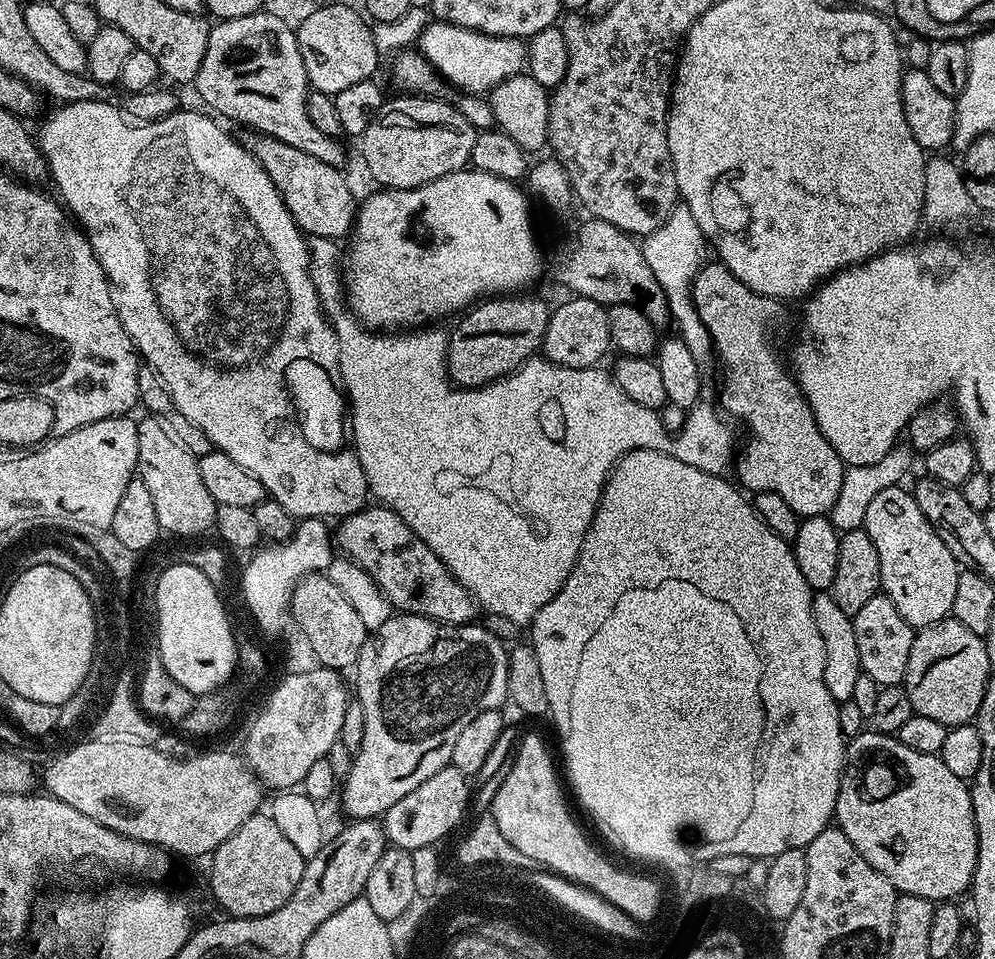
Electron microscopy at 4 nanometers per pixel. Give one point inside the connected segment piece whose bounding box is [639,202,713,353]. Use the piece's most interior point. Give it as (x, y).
(675, 252)

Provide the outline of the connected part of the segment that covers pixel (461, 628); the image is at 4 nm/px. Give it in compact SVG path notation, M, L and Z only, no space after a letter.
M392 614L380 629L369 635L354 665L354 696L362 702L366 730L338 796L352 820L383 817L394 802L406 798L406 794L418 790L426 778L434 778L438 770L451 765L454 742L473 718L486 710L503 709L509 703L508 653L502 640L476 622L441 624L425 616Z

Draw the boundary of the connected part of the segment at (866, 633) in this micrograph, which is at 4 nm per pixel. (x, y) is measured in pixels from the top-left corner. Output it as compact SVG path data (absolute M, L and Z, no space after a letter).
M878 594L858 610L858 614L852 617L854 626L854 638L858 642L858 658L860 659L860 671L869 676L879 686L886 684L903 685L906 674L906 662L910 662L910 646L914 646L916 632L902 614L898 614L898 606L890 602L890 598Z

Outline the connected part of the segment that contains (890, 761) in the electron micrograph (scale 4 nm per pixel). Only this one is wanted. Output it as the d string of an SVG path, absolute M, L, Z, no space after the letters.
M865 730L851 737L846 744L844 770L840 774L840 789L836 799L834 820L838 827L844 831L846 838L850 838L854 850L858 850L858 854L862 854L862 858L866 858L866 862L870 862L870 866L874 866L874 870L878 870L878 874L882 874L882 878L886 878L895 886L897 893L914 894L918 898L926 898L933 902L952 902L958 898L955 896L960 896L963 892L965 895L972 887L974 870L978 862L978 830L972 809L972 793L965 781L950 774L946 762L942 762L937 754L922 754L918 750L906 746L895 735L887 732Z

